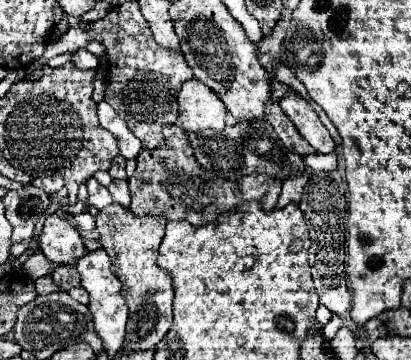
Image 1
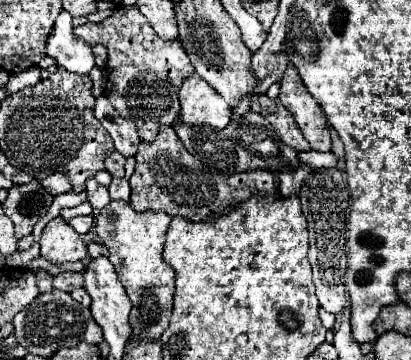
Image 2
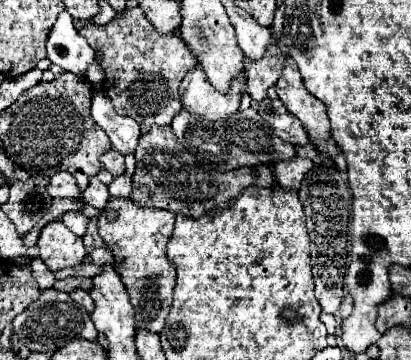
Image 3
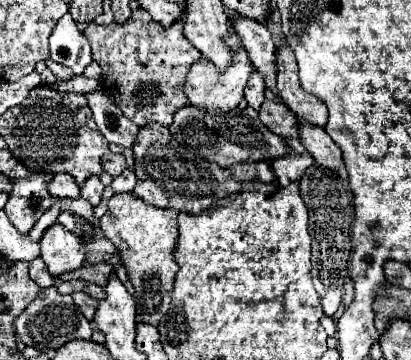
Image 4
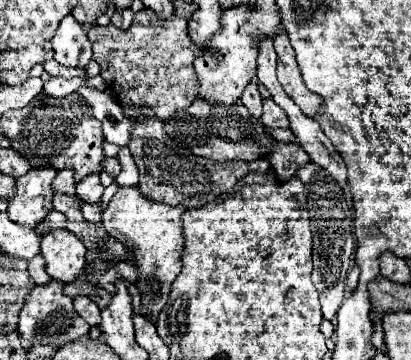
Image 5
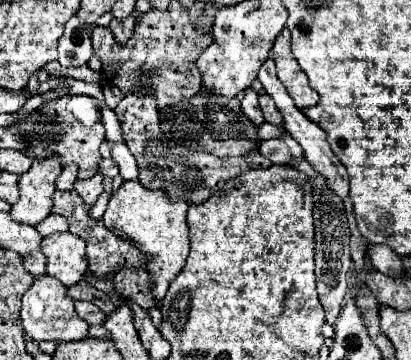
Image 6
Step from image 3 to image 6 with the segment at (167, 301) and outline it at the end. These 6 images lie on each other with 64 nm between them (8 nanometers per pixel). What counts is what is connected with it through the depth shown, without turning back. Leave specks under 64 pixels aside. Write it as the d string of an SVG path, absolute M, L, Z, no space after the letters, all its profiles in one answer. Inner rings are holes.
M126 180L112 194L104 214L104 224L110 232L124 240L130 240L140 252L152 254L152 260L146 264L146 268L152 272L152 290L156 292L158 304L162 304L168 284L184 268L190 252L190 234L186 224L188 206L190 204L186 200L172 200L164 190L150 190L138 180Z

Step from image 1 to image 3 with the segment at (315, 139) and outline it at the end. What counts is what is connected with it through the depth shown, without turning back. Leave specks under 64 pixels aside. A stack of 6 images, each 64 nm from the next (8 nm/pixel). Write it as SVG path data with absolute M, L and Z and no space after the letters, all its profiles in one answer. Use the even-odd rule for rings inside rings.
M288 56L282 76L276 82L276 92L282 104L302 122L312 140L330 138L330 120L326 116L326 106L306 92L296 62Z

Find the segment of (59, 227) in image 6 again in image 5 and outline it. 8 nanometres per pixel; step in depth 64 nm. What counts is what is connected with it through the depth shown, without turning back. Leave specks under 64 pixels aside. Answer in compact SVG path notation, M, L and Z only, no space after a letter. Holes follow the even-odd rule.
M52 210L52 212L50 212L46 218L44 218L44 222L42 222L42 226L44 226L42 234L50 232L50 230L56 230L56 228L66 228L66 224L68 224L66 216L64 216L62 212L56 212L56 210Z

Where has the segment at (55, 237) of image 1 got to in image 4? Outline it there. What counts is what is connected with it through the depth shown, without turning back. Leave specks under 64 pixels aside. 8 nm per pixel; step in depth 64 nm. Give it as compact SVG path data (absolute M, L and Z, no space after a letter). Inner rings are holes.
M52 224L44 232L40 246L42 246L42 258L48 266L48 272L54 278L62 276L64 272L78 270L84 264L86 250L82 238L60 224Z

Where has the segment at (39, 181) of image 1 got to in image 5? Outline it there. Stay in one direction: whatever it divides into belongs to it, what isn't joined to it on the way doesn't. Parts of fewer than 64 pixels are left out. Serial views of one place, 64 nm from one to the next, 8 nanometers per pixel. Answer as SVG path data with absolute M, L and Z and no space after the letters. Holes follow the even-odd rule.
M64 168L56 174L54 178L54 192L68 192L68 194L74 194L74 170L72 168Z

